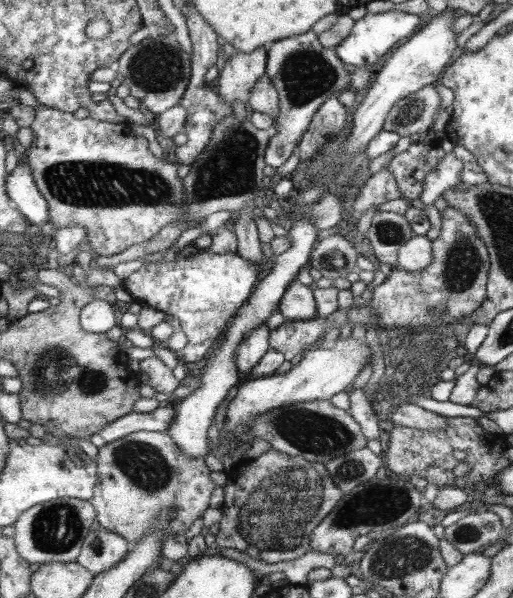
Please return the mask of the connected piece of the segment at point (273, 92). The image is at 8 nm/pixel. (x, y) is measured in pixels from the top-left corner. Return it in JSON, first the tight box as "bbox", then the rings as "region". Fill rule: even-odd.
{"bbox":[248,75,280,132],"region":[[[268,75],[258,79],[254,88],[250,89],[248,100],[249,111],[269,114],[274,119],[271,131],[276,132],[276,121],[278,121],[278,113],[280,113],[280,98],[272,79]]]}

